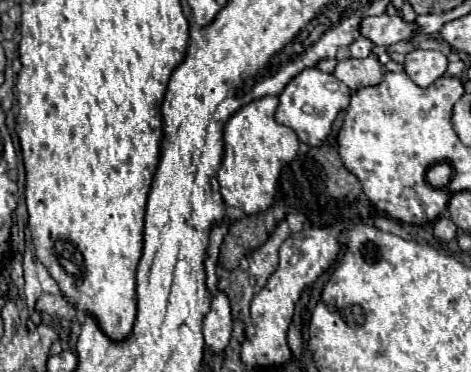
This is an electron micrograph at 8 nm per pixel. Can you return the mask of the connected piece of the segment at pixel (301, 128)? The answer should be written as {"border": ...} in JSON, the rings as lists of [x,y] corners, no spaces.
{"border":[[[308,67],[298,73],[280,93],[280,105],[276,109],[274,119],[286,127],[290,127],[300,141],[310,147],[318,147],[330,135],[332,123],[340,109],[348,107],[350,103],[350,89],[336,79],[332,73],[322,73],[318,67]]]}

